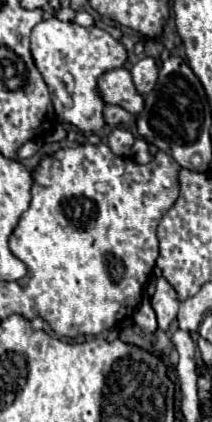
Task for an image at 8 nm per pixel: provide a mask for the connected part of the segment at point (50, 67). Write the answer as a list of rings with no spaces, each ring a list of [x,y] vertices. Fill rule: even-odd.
[[[57,18],[41,20],[31,32],[31,54],[49,88],[55,114],[61,124],[71,124],[81,132],[99,132],[105,126],[101,96],[97,94],[97,78],[111,68],[121,68],[127,60],[127,52],[111,34],[91,26],[83,28],[75,22],[61,22]],[[73,76],[73,90],[69,92],[67,78]]]

